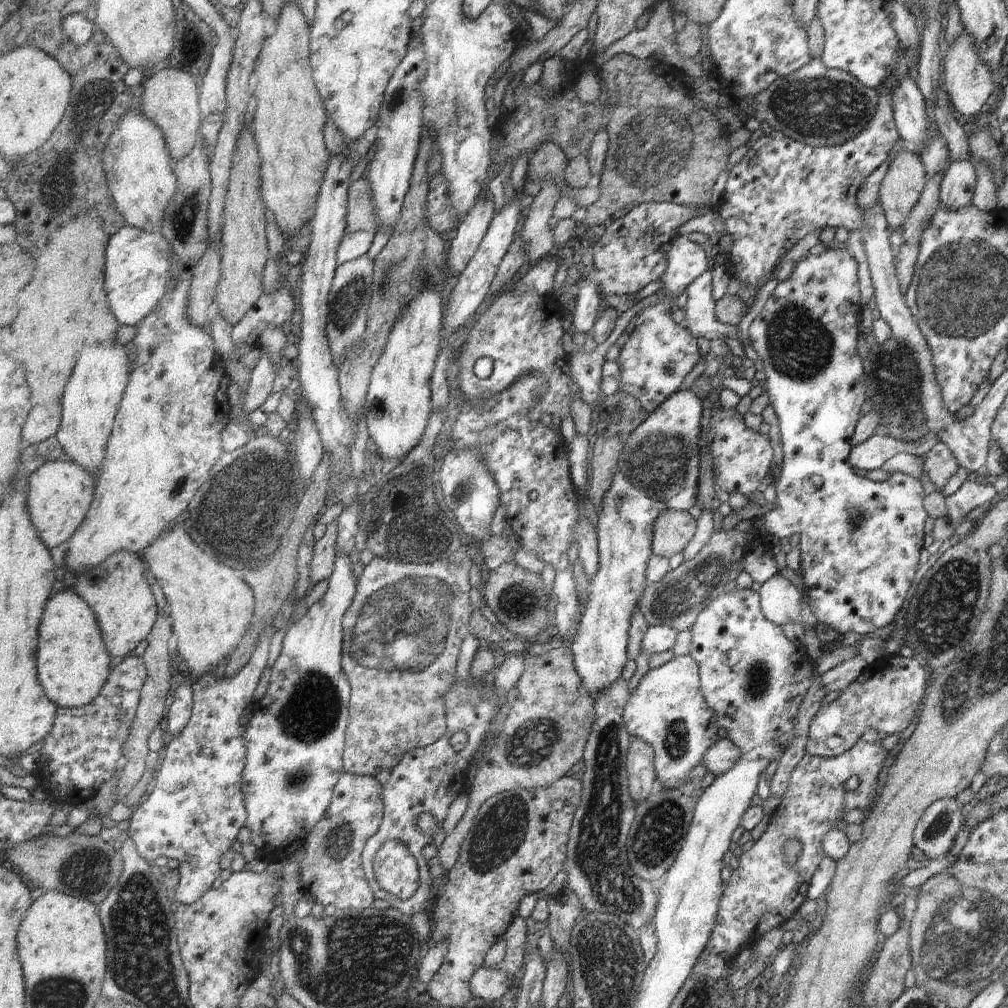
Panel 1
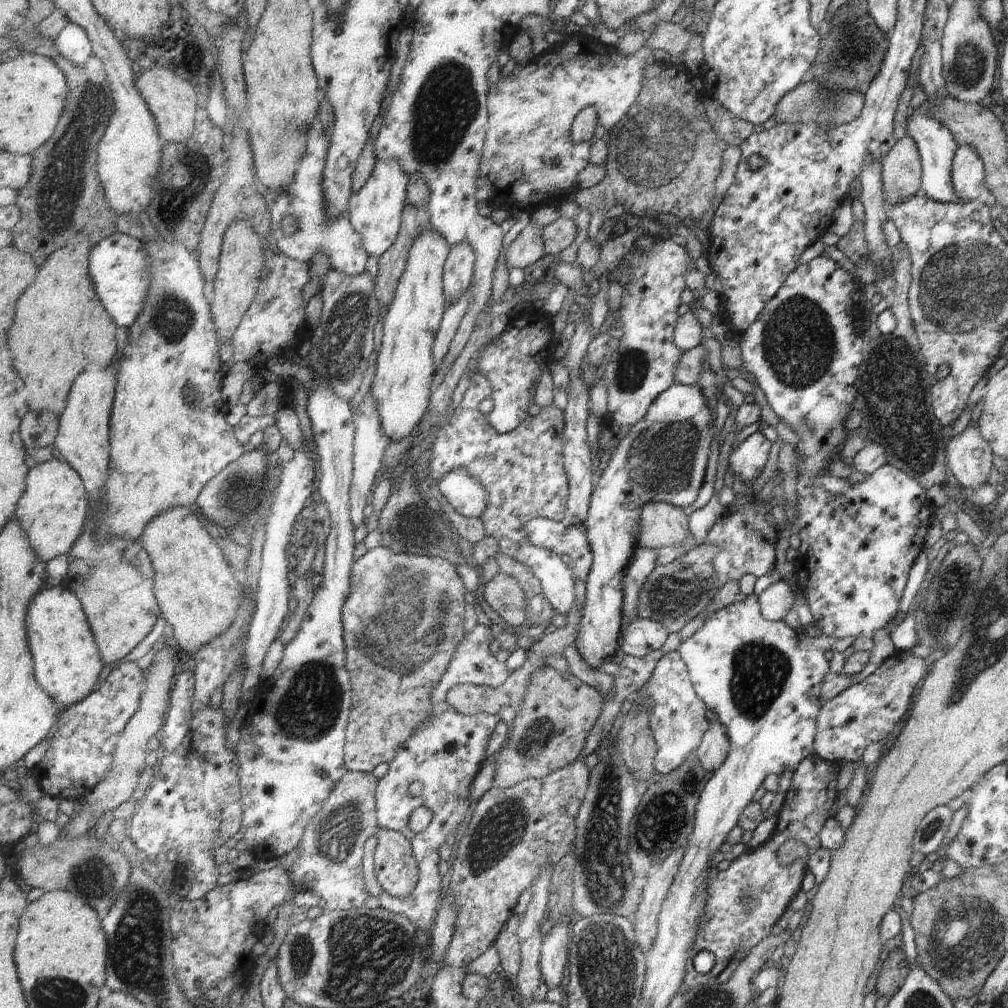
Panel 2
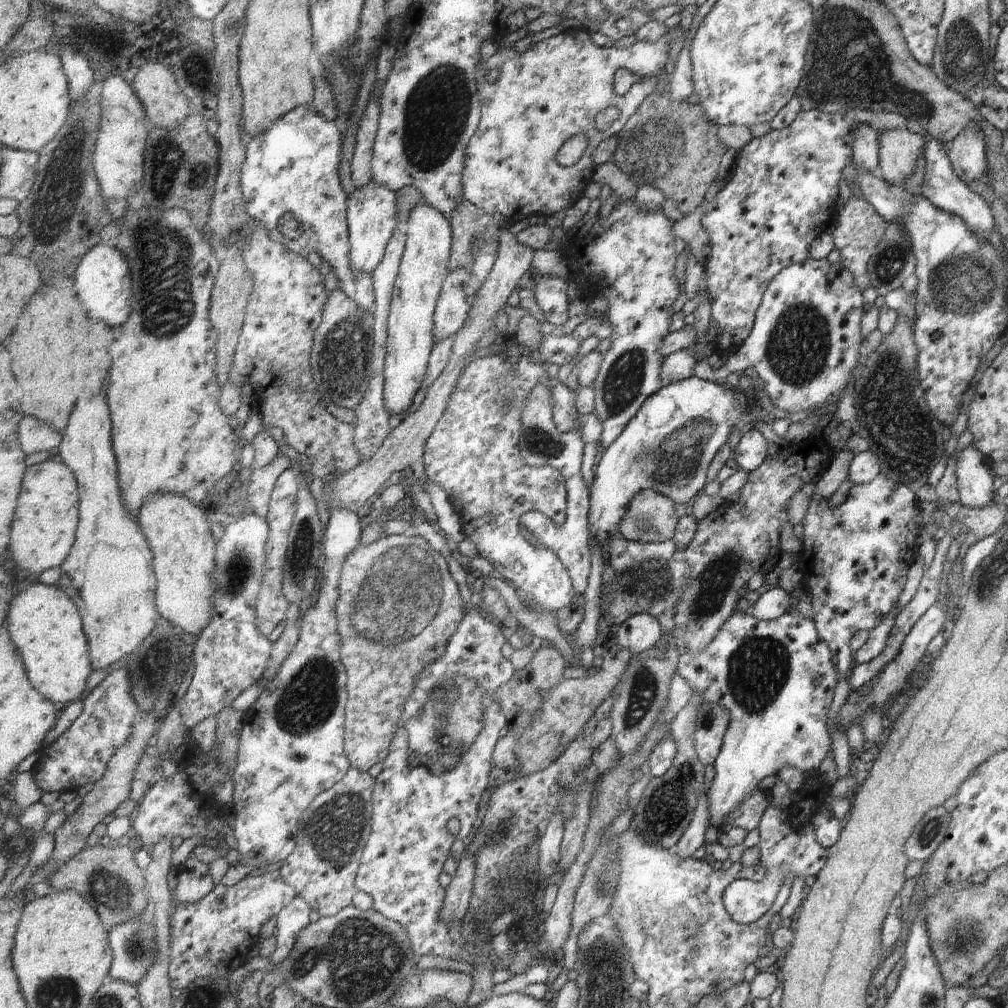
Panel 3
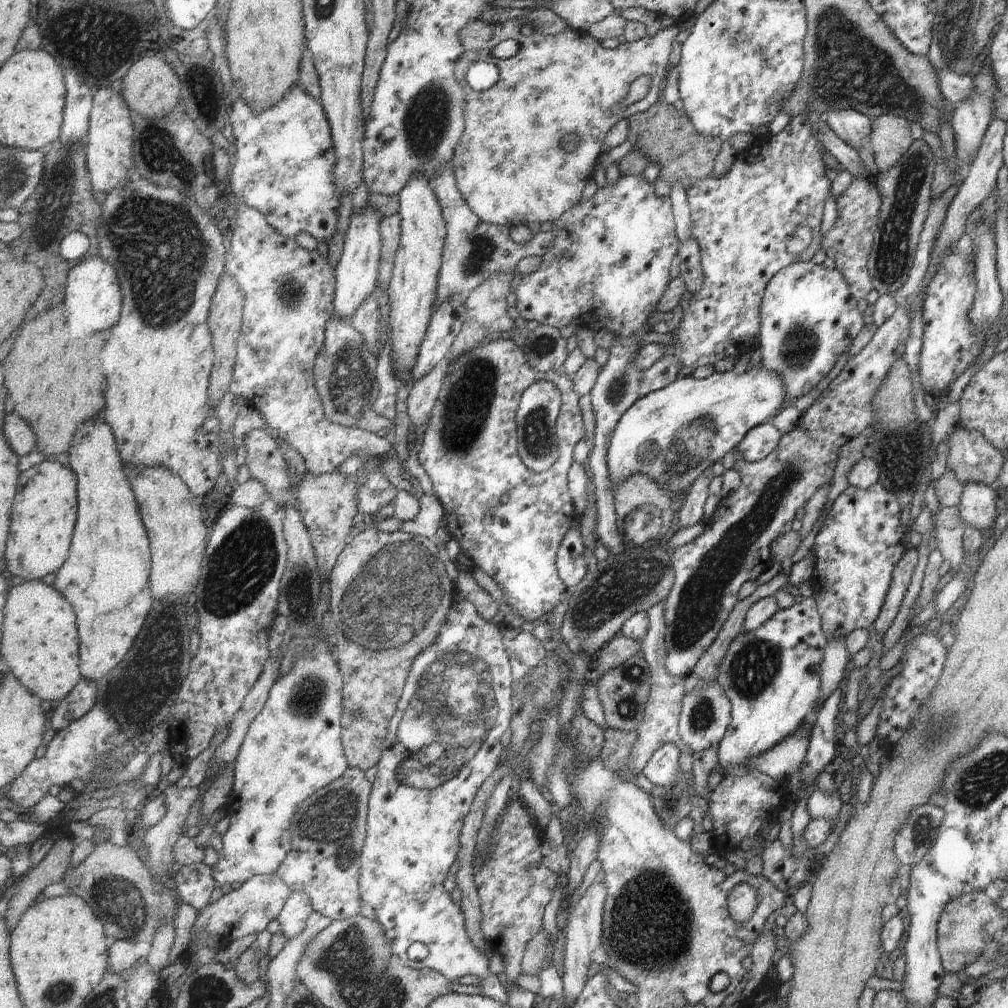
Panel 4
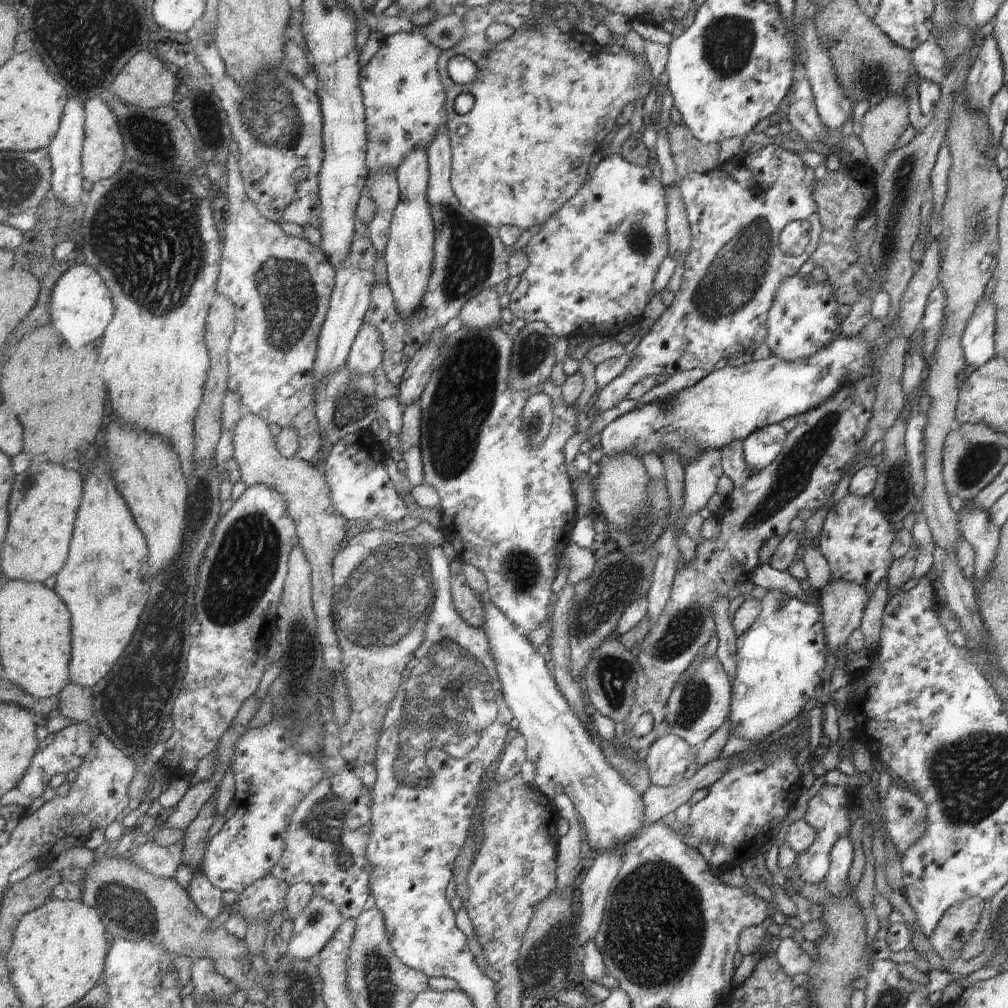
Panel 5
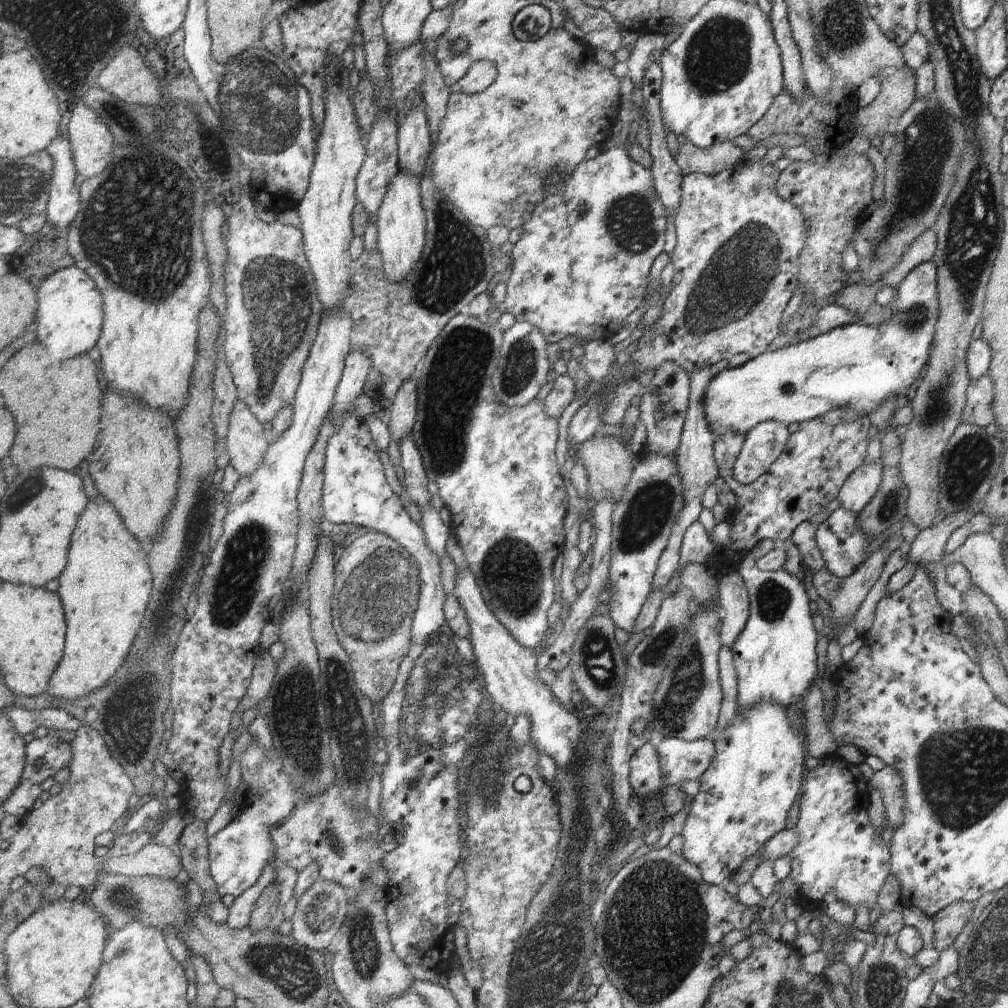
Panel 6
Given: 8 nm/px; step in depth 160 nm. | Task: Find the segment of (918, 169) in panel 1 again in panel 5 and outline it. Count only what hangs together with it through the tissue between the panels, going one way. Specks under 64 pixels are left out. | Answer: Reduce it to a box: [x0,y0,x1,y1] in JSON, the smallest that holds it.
[859,94,908,175]

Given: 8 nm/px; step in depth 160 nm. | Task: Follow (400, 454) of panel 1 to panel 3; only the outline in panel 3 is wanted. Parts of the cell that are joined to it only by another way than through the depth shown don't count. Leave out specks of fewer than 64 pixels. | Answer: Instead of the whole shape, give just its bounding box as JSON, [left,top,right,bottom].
[384,203,452,415]

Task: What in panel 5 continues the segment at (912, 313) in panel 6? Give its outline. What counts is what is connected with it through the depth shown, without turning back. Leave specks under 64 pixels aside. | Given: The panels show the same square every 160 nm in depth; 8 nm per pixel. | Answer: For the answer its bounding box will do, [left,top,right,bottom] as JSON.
[600,334,873,465]

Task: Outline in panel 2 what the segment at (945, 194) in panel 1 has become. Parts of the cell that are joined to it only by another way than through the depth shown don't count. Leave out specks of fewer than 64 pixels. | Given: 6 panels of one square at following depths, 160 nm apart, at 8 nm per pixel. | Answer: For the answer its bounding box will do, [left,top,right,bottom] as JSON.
[949,147,986,201]

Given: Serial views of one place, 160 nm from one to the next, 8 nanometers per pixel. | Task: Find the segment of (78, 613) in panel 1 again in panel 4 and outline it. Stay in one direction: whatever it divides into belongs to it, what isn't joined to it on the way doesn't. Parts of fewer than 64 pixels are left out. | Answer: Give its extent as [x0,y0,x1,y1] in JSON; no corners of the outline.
[2,579,84,704]

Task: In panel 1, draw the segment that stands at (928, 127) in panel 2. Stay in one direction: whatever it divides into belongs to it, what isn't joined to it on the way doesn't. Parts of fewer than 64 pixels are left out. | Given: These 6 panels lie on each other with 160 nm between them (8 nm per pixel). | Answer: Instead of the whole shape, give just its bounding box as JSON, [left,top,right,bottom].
[890,76,950,176]

